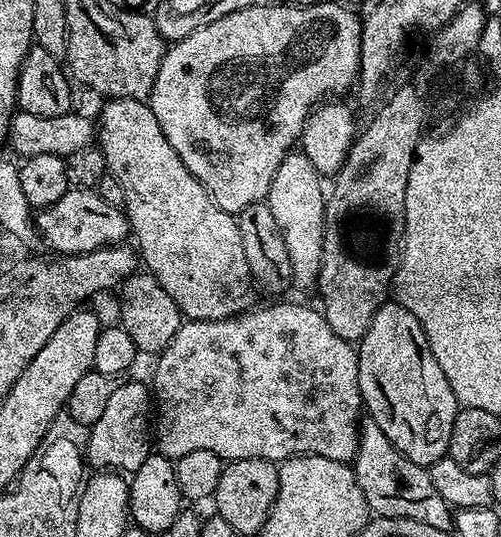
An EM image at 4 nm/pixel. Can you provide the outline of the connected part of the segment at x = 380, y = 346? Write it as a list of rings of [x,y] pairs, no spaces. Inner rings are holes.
[[[398,300],[384,302],[373,316],[373,324],[369,324],[369,332],[365,332],[357,344],[357,353],[359,387],[366,413],[381,424],[381,432],[385,432],[385,436],[389,436],[391,443],[409,460],[430,468],[438,458],[447,454],[455,417],[461,407],[453,388],[449,388],[449,380],[445,380],[445,372],[441,372],[441,364],[437,364],[437,356],[433,356],[429,348],[429,340],[417,316],[413,316],[413,312],[406,310]]]

